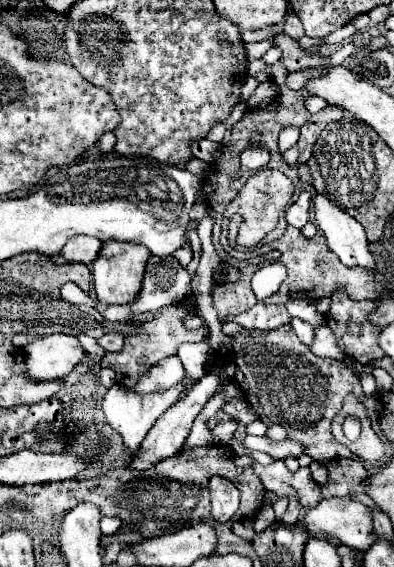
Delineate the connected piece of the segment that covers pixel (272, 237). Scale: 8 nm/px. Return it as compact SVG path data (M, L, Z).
M286 209L279 217L279 221L276 226L276 229L274 229L265 238L263 238L263 240L261 240L261 242L259 242L259 244L257 245L258 247L262 246L264 244L271 243L271 242L279 239L283 235L284 231L286 230L286 228L288 226L288 223L286 222L286 218L285 218L285 212L286 212Z

